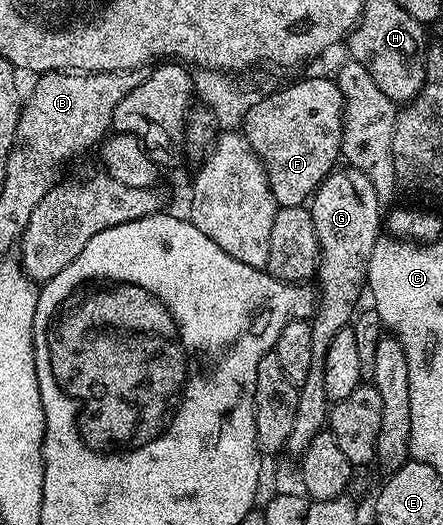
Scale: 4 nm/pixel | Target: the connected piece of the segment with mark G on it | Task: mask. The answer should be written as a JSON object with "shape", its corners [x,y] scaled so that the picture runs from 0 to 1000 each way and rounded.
{"shape":[[[763,316],[716,354],[695,389],[698,411],[711,429],[711,451],[725,476],[711,518],[716,589],[702,610],[702,710],[675,733],[666,804],[657,808],[650,865],[677,870],[736,811],[747,773],[729,735],[734,674],[765,627],[790,621],[808,590],[806,568],[828,539],[837,480],[865,448],[865,389],[851,377],[847,352],[806,318]]]}

